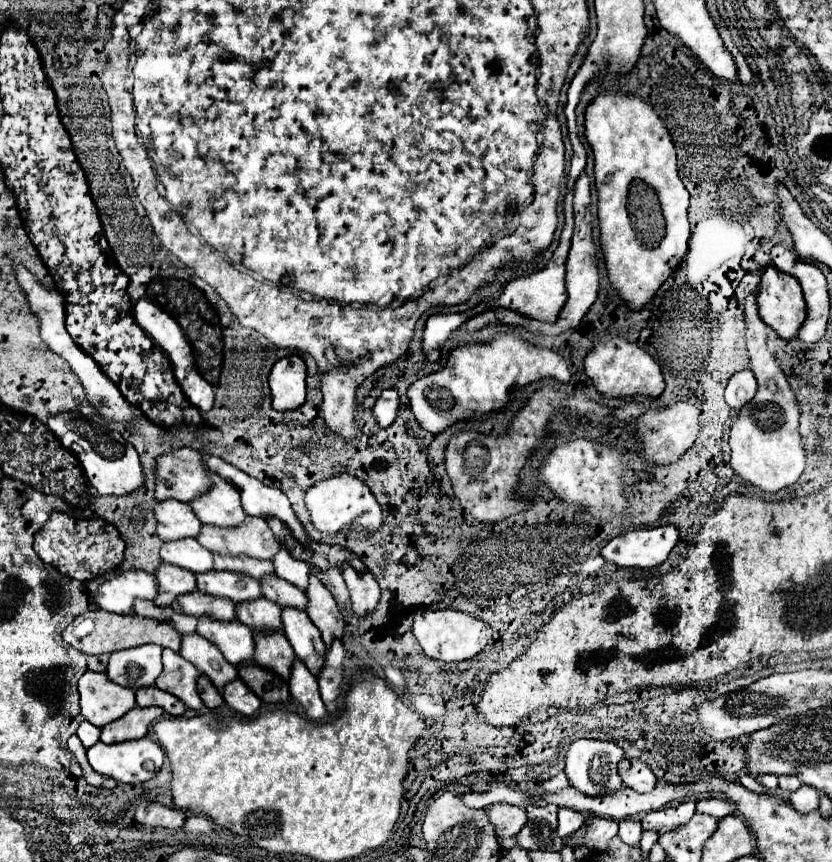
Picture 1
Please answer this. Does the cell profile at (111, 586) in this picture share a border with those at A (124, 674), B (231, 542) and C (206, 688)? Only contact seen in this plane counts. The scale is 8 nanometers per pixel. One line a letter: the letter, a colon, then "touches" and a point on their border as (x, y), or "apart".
A: apart
B: apart
C: apart

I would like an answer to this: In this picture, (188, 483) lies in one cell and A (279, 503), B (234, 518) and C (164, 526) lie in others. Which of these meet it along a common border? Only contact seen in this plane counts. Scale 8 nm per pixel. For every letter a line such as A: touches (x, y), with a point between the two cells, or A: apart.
A: touches (204, 463)
B: touches (204, 492)
C: touches (173, 499)

